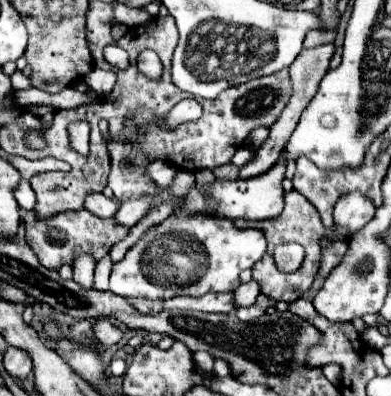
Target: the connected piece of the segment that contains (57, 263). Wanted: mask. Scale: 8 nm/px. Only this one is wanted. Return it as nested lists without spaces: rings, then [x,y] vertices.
[[[86,209],[58,213],[46,221],[36,221],[32,211],[24,211],[24,223],[26,243],[30,243],[30,249],[38,255],[42,267],[52,267],[52,271],[58,271],[62,265],[72,265],[74,257],[80,253],[88,253],[94,257],[94,261],[100,261],[104,255],[108,255],[112,245],[128,235],[128,229],[114,223],[114,219],[100,219]]]

